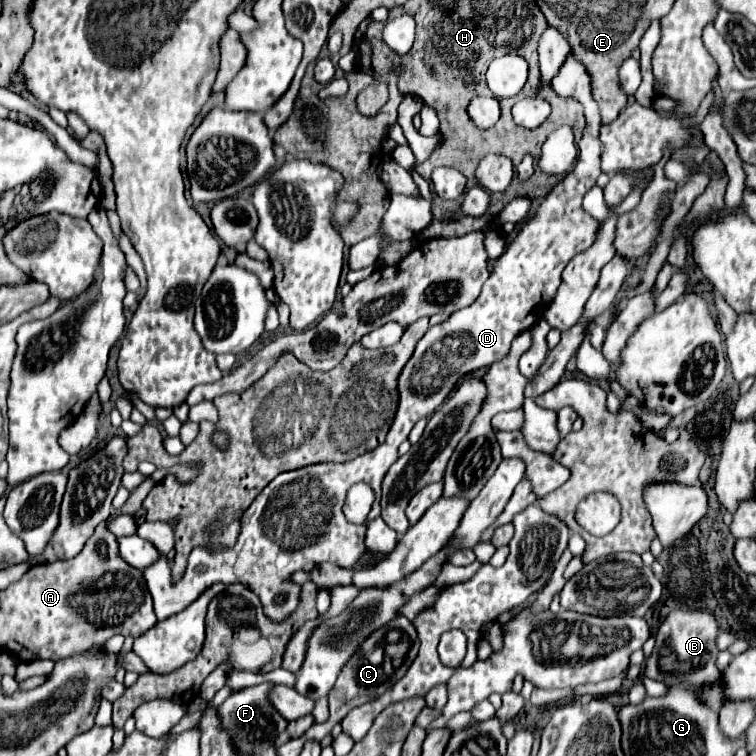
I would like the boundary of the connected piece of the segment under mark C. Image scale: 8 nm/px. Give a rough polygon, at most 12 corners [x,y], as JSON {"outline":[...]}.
{"outline":[[415,625],[377,629],[339,673],[329,721],[383,695],[419,651]]}

